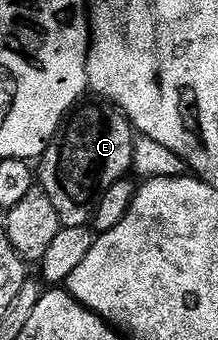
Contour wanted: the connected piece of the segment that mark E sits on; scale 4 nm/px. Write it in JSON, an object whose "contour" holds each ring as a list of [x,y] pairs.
{"contour":[[[85,100],[66,117],[39,159],[39,186],[51,196],[62,226],[89,226],[107,188],[133,169],[135,131],[117,106]]]}

